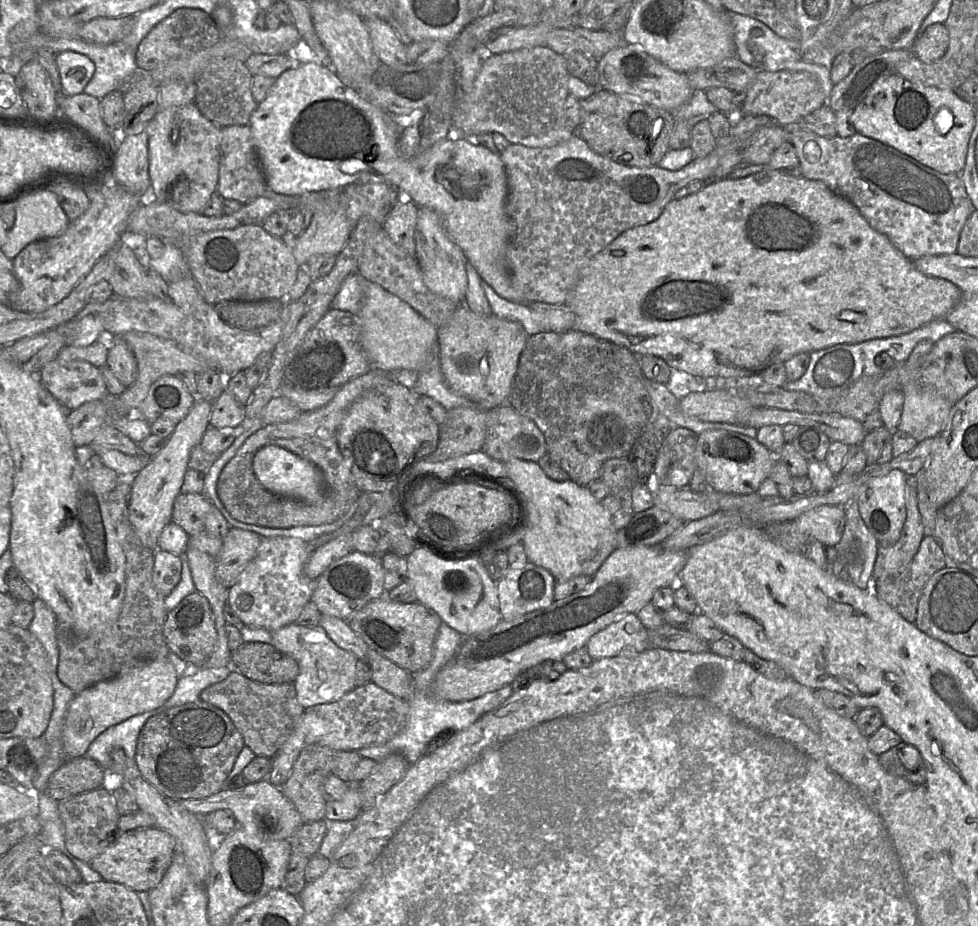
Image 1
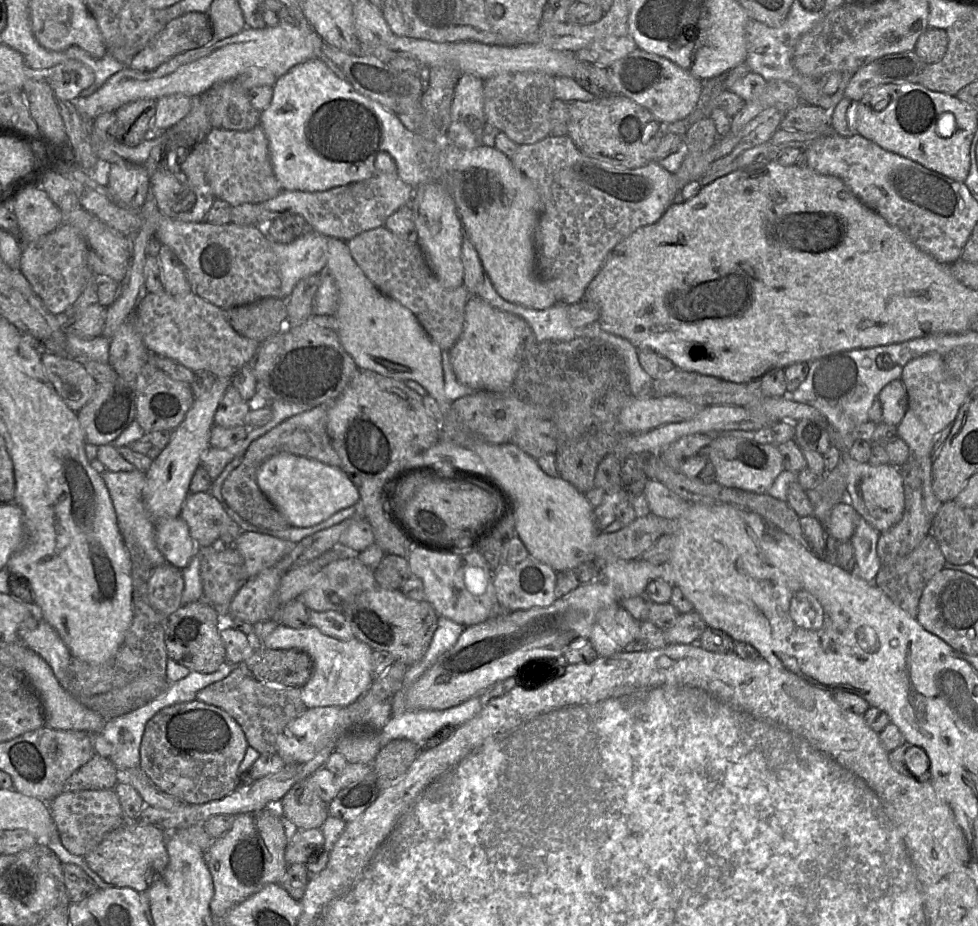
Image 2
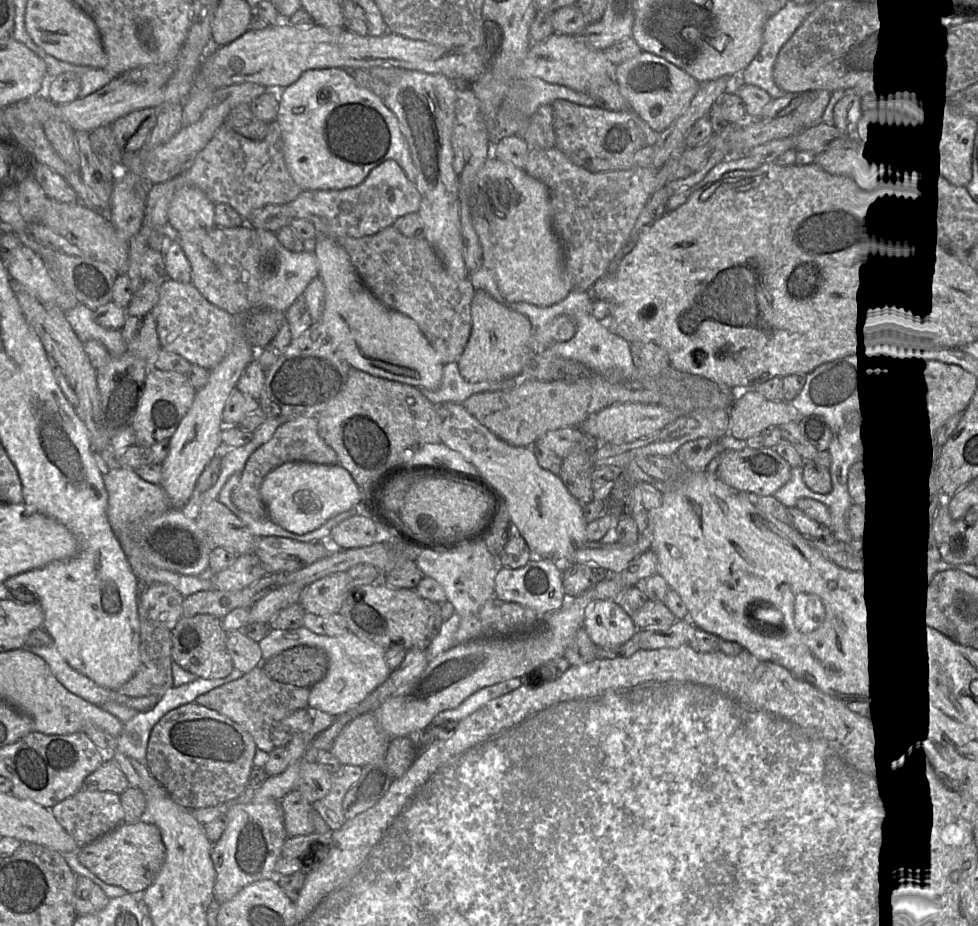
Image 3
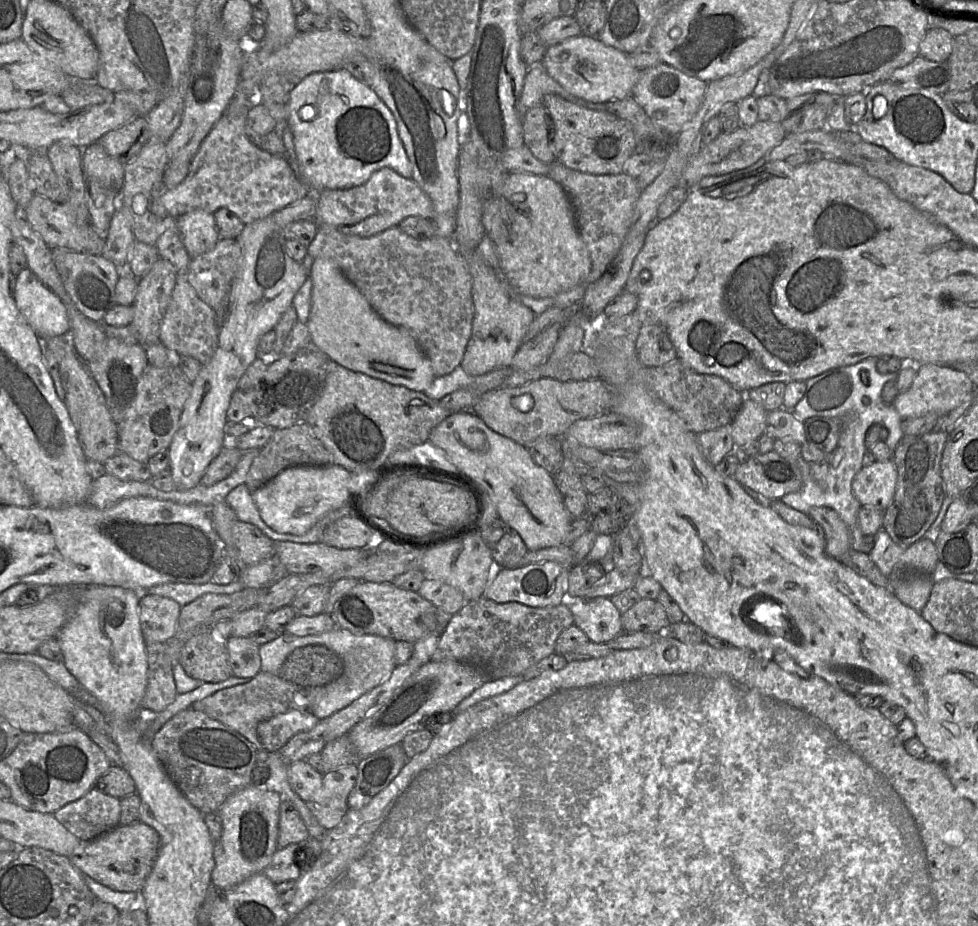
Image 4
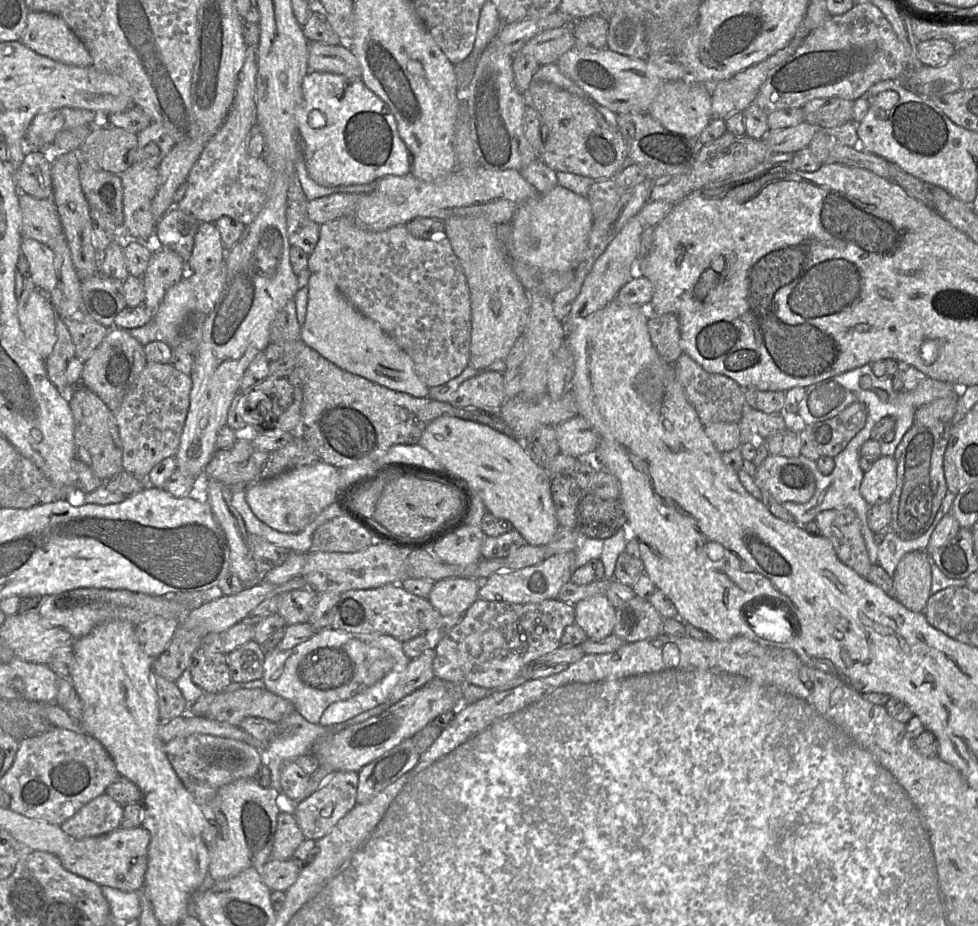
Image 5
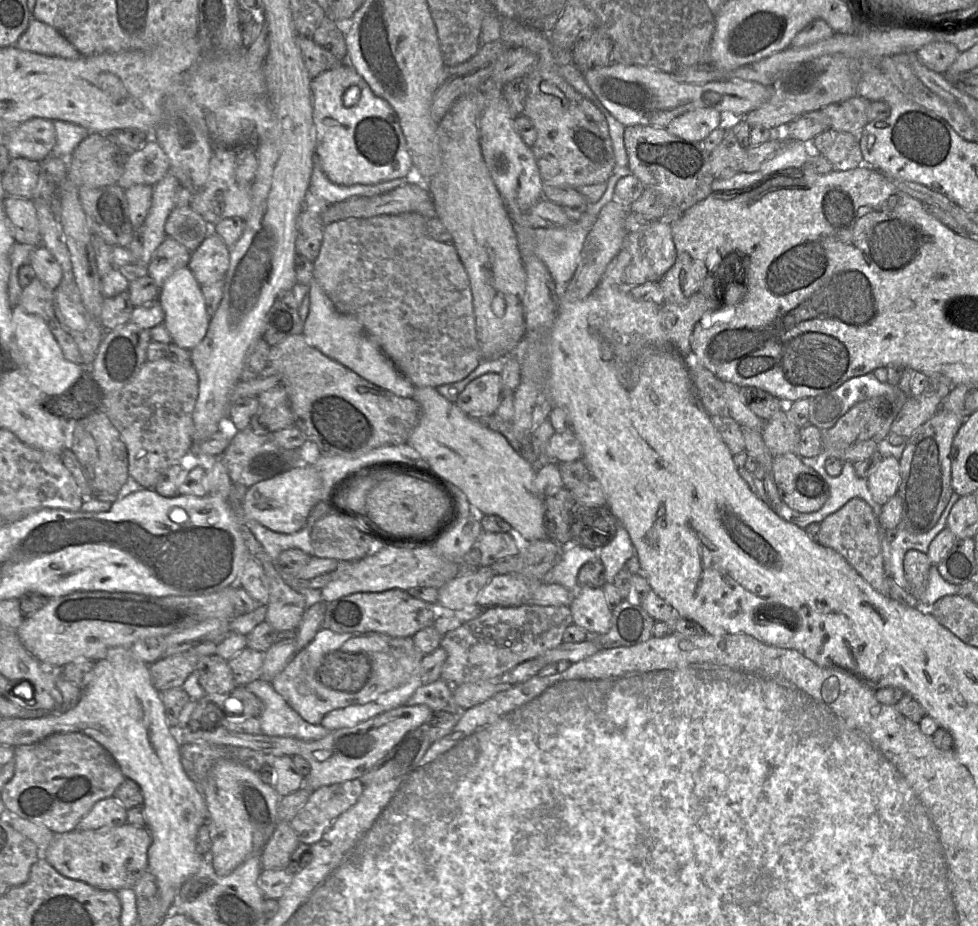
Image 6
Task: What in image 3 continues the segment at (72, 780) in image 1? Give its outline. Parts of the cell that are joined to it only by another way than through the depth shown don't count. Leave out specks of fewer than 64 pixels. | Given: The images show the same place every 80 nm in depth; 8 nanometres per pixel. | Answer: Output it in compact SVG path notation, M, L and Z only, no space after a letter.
M112 759L104 762L84 779L82 790L113 792L120 795L130 784L118 764Z

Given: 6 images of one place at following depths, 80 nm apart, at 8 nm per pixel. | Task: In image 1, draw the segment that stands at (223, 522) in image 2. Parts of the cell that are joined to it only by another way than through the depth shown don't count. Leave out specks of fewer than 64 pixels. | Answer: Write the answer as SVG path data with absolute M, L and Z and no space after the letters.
M179 494L173 505L172 522L191 537L203 531L211 501L205 494Z

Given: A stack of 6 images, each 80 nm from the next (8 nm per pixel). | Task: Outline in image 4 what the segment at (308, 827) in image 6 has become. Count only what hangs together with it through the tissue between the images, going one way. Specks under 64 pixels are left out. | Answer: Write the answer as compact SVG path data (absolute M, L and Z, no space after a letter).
M357 763L332 770L323 776L321 789L307 801L308 808L324 829L335 828L346 815L347 799L357 776Z

